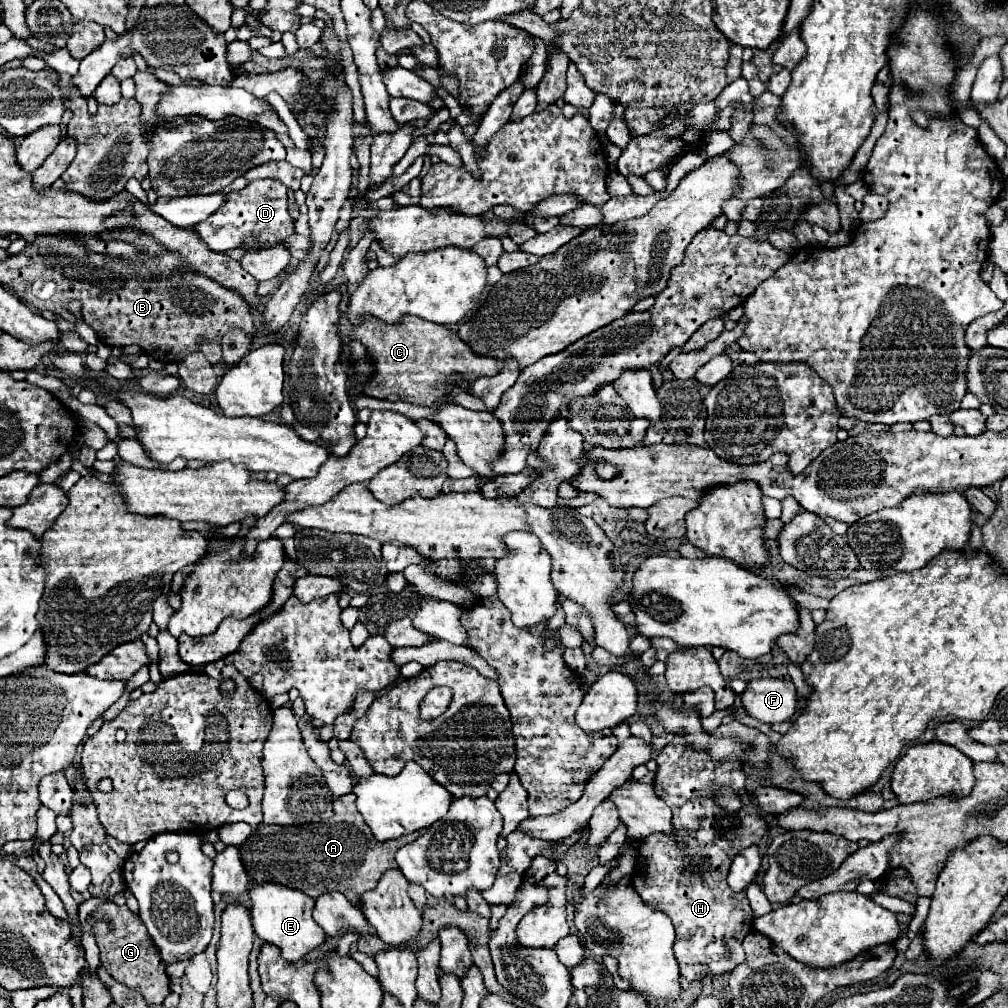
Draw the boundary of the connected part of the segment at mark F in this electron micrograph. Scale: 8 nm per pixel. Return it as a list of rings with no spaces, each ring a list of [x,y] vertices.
[[[780,678],[752,680],[740,698],[746,712],[766,724],[786,722],[796,712],[796,688]]]

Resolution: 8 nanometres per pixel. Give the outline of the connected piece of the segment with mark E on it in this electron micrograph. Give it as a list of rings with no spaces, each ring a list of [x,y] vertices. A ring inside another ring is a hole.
[[[266,882],[266,884],[254,884],[250,888],[250,900],[252,900],[250,914],[252,914],[254,934],[260,940],[280,948],[280,954],[284,960],[298,962],[310,950],[318,948],[324,942],[326,934],[312,918],[314,900],[310,896],[288,886],[276,886],[274,882]]]

